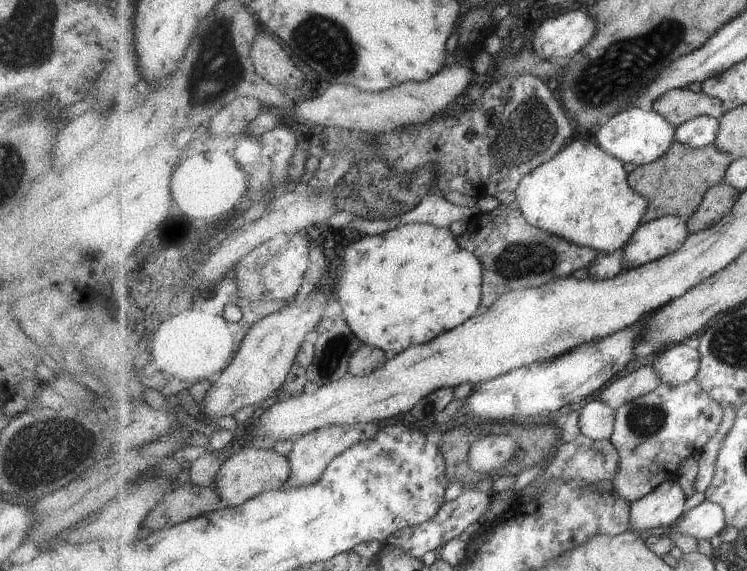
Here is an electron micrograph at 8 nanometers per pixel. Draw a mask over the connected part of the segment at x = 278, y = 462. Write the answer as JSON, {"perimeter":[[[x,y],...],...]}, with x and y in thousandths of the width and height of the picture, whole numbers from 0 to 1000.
{"perimeter":[[[333,778],[319,793],[312,795],[297,813],[290,828],[285,855],[295,872],[301,876],[305,886],[325,883],[351,862],[373,858],[387,841],[391,825],[388,806],[364,786],[348,786],[336,783]]]}

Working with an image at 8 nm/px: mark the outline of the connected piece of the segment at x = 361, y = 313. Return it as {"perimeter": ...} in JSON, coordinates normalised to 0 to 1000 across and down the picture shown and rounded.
{"perimeter":[[[548,391],[539,396],[525,396],[519,405],[501,412],[482,412],[478,422],[456,434],[454,440],[456,462],[451,469],[451,508],[450,522],[458,538],[459,553],[467,566],[467,571],[477,581],[477,587],[487,599],[489,604],[507,608],[515,616],[526,616],[533,622],[542,611],[553,604],[562,604],[577,599],[589,585],[601,581],[628,560],[639,550],[645,532],[645,504],[648,501],[648,462],[635,441],[620,434],[610,413],[604,410],[601,399],[588,399],[574,391]]]}

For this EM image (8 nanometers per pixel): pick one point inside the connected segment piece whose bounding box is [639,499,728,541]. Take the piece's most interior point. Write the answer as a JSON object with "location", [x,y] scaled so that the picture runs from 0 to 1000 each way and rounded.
{"location":[944,912]}

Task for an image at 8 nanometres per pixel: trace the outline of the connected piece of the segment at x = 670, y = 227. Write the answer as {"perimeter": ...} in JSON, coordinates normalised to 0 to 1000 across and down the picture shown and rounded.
{"perimeter":[[[890,377],[859,391],[834,434],[837,471],[853,469],[909,438],[925,408],[920,382]]]}

